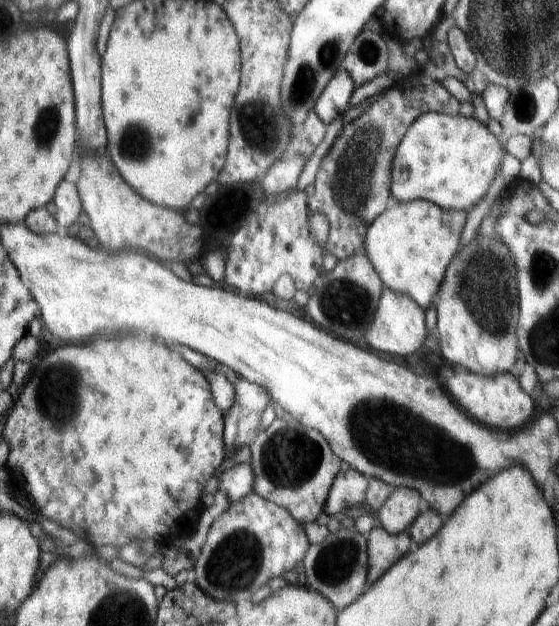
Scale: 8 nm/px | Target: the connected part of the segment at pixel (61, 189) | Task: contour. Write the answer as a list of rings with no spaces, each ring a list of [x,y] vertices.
[[[62,180],[55,189],[53,201],[56,208],[54,217],[58,225],[69,227],[78,222],[83,207],[75,184]]]

